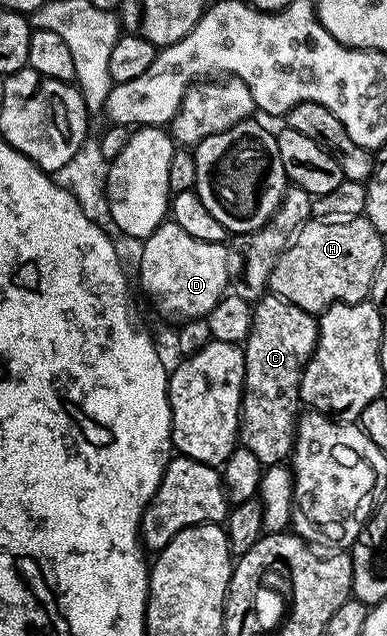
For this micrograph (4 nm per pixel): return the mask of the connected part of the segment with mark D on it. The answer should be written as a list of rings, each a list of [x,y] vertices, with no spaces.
[[[166,221],[158,225],[140,244],[141,287],[153,307],[165,319],[204,319],[219,305],[230,286],[227,267],[228,246],[225,243],[195,241],[191,233]]]

